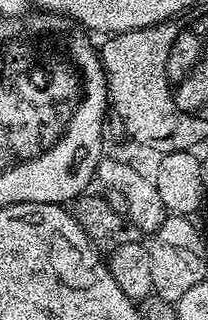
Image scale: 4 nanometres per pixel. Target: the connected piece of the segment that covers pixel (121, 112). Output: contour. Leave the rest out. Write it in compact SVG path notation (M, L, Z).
M166 19L164 23L158 23L145 29L136 31L120 31L112 34L98 48L99 60L103 66L103 72L107 78L107 97L113 108L113 115L123 122L123 127L144 147L148 152L155 153L155 139L165 137L165 129L161 129L165 123L161 119L161 97L159 97L159 53L169 51L171 37L177 33L177 25L174 19Z

